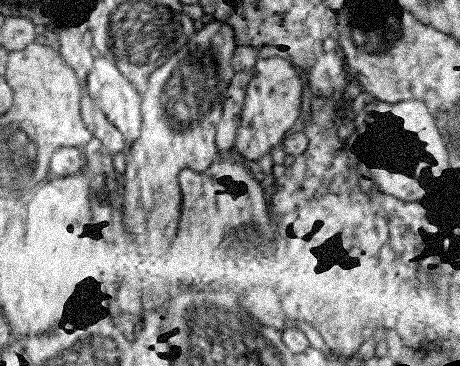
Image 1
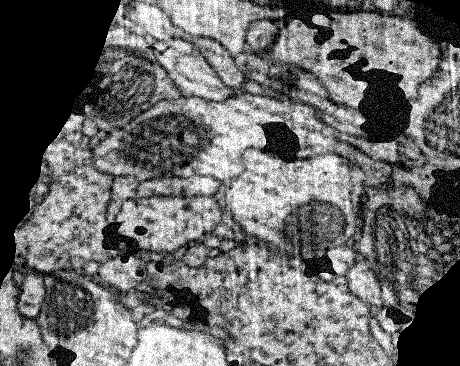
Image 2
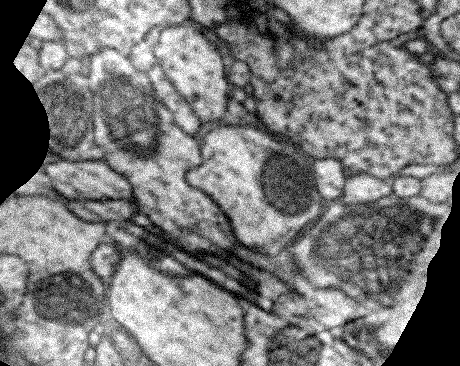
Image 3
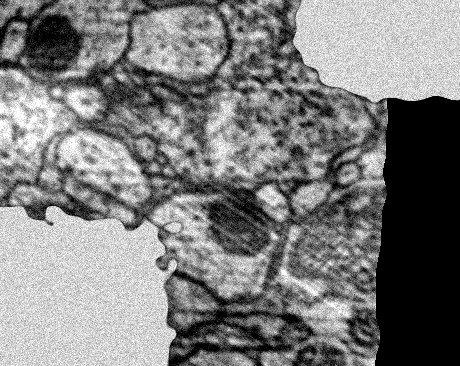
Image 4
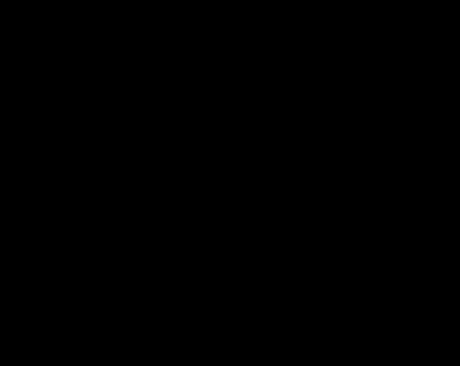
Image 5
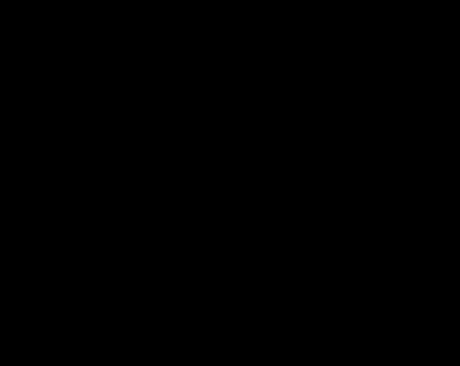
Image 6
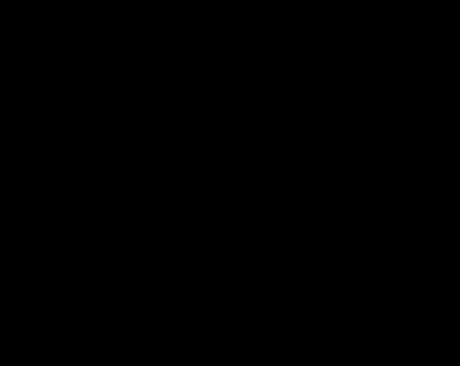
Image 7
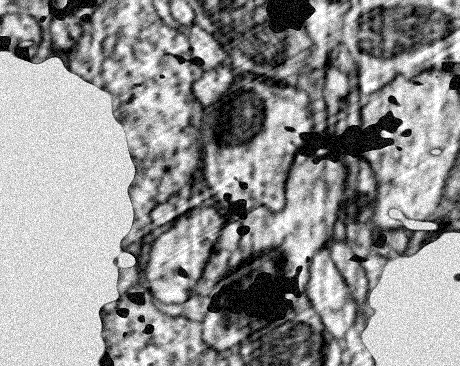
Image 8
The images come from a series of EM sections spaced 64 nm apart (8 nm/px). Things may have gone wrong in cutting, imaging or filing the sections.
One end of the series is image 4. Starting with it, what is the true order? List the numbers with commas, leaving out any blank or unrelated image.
4, 1, 8, 2, 3

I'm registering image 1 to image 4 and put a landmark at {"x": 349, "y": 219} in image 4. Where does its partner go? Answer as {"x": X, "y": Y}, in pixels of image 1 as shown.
{"x": 251, "y": 353}

